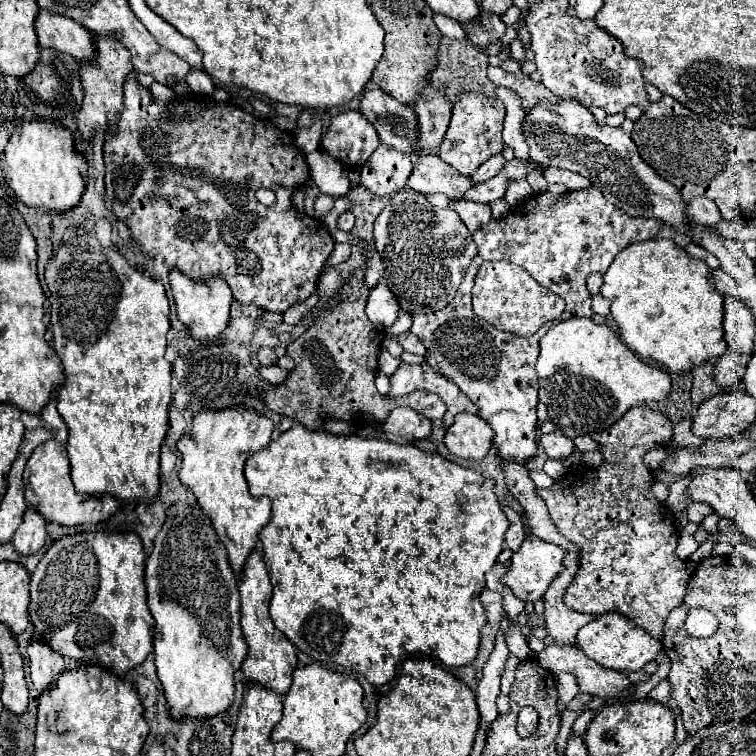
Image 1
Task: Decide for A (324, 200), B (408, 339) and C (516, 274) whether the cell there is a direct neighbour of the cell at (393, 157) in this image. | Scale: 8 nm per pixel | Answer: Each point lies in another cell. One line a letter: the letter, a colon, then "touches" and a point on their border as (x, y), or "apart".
A: apart
B: apart
C: apart

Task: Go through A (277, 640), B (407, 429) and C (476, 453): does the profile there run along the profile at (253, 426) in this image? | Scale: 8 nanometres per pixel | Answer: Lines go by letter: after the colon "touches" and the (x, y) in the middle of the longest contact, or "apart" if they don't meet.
A: touches (245, 562)
B: apart
C: apart

